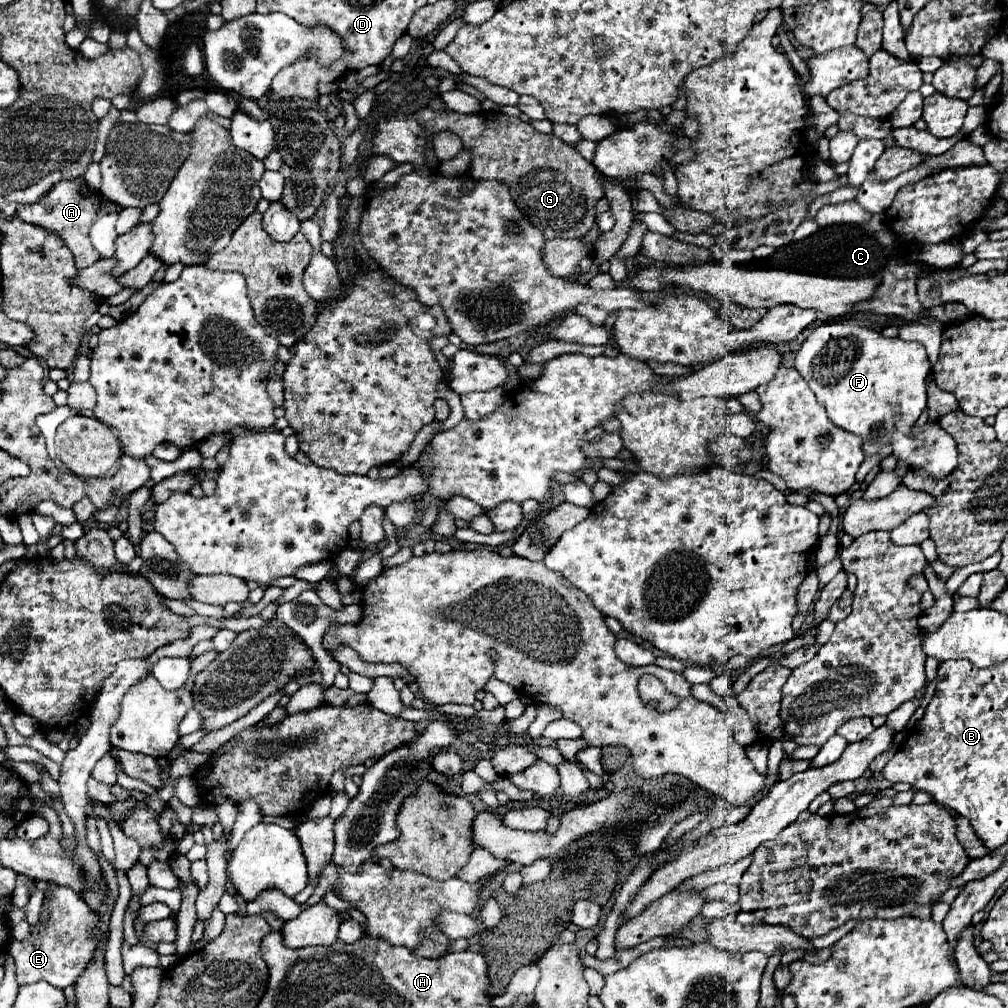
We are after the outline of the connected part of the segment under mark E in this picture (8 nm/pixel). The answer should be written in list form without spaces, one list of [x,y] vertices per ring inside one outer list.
[[[36,882],[36,886],[44,892],[44,906],[48,908],[50,916],[44,926],[40,926],[40,922],[30,926],[30,934],[24,940],[10,940],[6,952],[14,960],[18,984],[46,980],[56,988],[66,988],[76,982],[76,978],[84,972],[94,954],[96,940],[92,938],[92,934],[98,928],[98,916],[78,896],[74,896],[70,888],[58,886],[48,894],[46,884]]]

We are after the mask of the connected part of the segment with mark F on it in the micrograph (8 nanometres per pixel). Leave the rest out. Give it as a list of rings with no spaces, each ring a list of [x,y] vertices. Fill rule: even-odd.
[[[824,324],[824,326],[820,326],[820,328],[816,328],[816,330],[810,332],[808,340],[802,344],[802,348],[800,348],[798,354],[796,354],[794,368],[796,368],[796,370],[802,374],[802,378],[808,382],[810,390],[816,392],[816,398],[826,406],[828,418],[830,418],[838,428],[842,428],[842,430],[846,430],[846,432],[852,432],[852,434],[856,434],[856,436],[862,438],[862,450],[864,450],[866,456],[880,454],[882,448],[884,448],[884,444],[890,442],[894,430],[902,430],[904,434],[910,434],[910,432],[912,432],[912,426],[916,424],[916,420],[918,420],[920,414],[926,410],[926,376],[928,376],[928,372],[930,372],[930,362],[928,362],[928,356],[926,356],[924,346],[922,346],[920,342],[904,342],[904,340],[900,340],[900,338],[884,338],[880,332],[866,330],[866,328],[856,328],[856,330],[848,332],[848,336],[842,336],[842,338],[832,338],[832,336],[828,336],[828,340],[826,340],[826,324]]]

